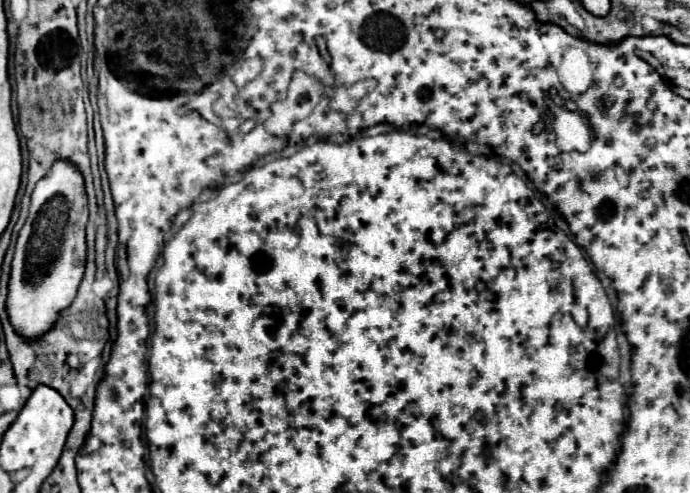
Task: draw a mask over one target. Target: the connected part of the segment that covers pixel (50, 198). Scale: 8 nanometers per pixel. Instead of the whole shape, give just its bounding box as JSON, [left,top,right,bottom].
[7,162,89,340]

